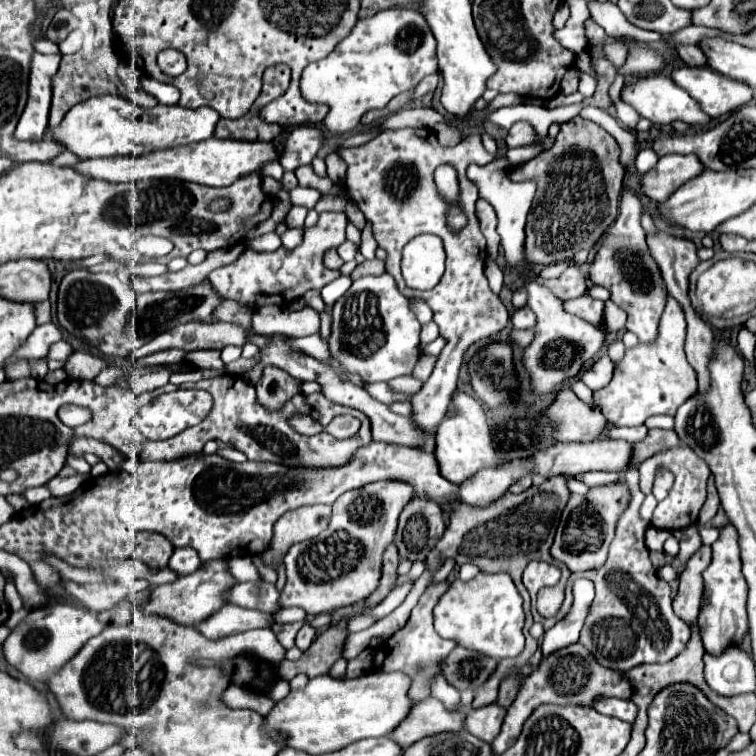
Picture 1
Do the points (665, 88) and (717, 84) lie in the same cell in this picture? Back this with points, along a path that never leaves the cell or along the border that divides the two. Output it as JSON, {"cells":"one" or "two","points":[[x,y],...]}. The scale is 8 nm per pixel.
{"cells":"two","points":[[671,77],[680,88],[686,90],[698,102],[702,110],[705,110],[706,114],[711,116],[711,119]]}

